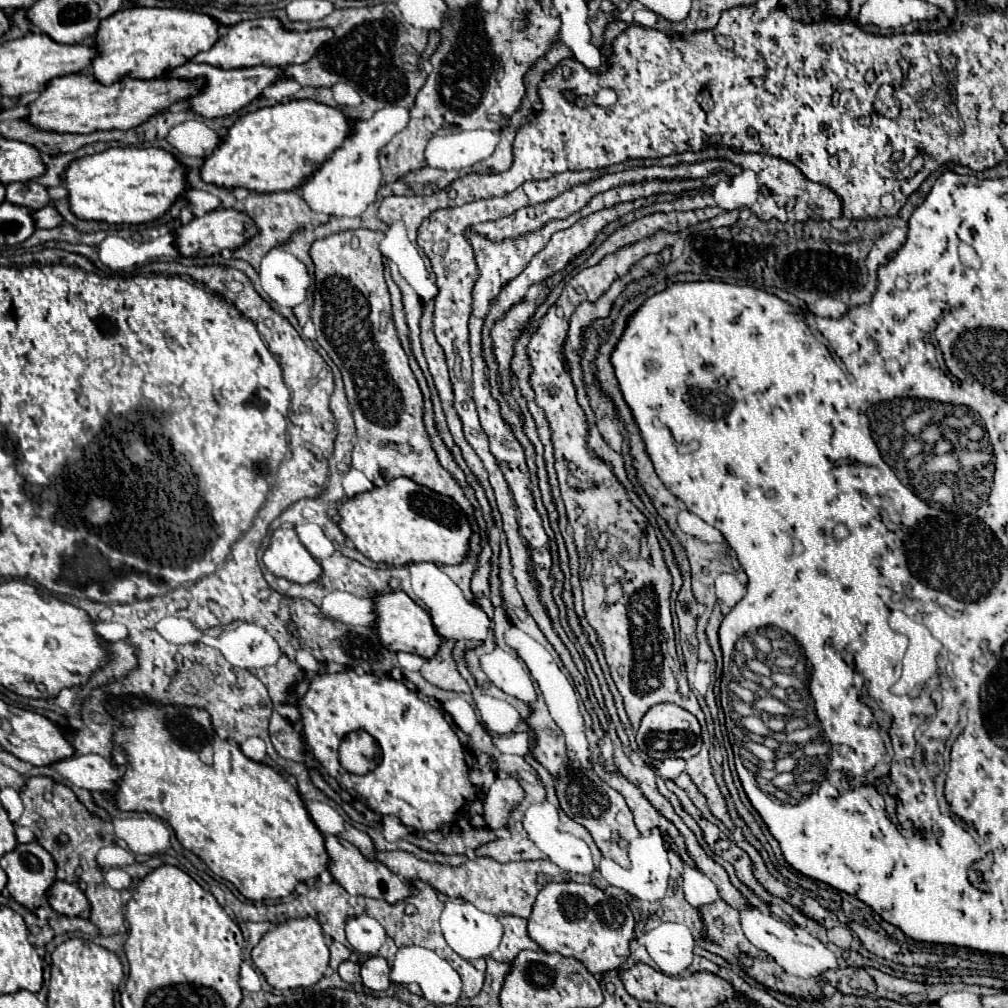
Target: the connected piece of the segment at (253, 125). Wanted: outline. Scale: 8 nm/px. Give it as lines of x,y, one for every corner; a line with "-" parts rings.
289,101
289,103
277,103
273,107
263,107
253,113
245,113
233,123
233,127
229,127
229,135
223,139
223,145
217,147
211,157
205,159
201,177
207,183
227,189
245,187
249,191
267,191
267,193
291,191
301,181
305,181
305,177
311,177
327,161
327,157
345,143
345,139
351,133
353,133
353,121
339,107
329,107
317,101

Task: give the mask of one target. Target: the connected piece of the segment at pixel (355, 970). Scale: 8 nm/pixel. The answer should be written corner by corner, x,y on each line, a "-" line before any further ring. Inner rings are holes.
345,961
345,963
339,965
339,975
345,983
355,983
359,979
359,965
351,963
351,961

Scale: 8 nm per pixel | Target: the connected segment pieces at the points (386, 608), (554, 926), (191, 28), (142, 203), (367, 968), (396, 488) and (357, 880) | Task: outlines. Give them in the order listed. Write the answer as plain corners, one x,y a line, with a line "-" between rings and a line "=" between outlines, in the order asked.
393,591
387,595
377,595
375,609
377,609
377,627
375,629
379,633
381,643
389,651
407,651
407,653
421,655
423,659
429,659
441,647
443,637
437,633
429,613
423,607
419,607
407,593
=
573,881
547,883
533,905
527,921
529,937
547,953
561,953
579,959
591,973
603,973
621,967
629,957
629,941
633,939
635,919
627,903
603,893
595,885
=
131,7
103,19
97,33
99,55
93,61
93,75
99,83
111,85
125,73
137,79
157,79
165,73
185,65
197,53
211,49
219,37
219,21
205,13
189,9
159,9
159,7
=
113,147
73,161
65,171
63,185
69,189
71,211
79,219
115,225
151,223
163,217
177,199
189,191
189,167
159,147
=
369,957
367,961
363,961
361,977
363,977
363,985
369,987
371,991
385,991
391,985
389,965
383,957
=
397,477
385,487
355,495
341,503
337,511
341,515
341,531
371,561
389,567
405,567
409,561
461,565
469,555
473,531
463,509
451,497
433,493
407,477
=
325,835
325,847
327,847
327,853
331,857
329,873
333,875
333,879
349,895
363,895
363,897
385,899
391,905
395,905
397,901
405,901
405,899
409,899
413,895
413,887
407,887
407,881
405,879
401,879
399,875
395,875
381,861
371,861
365,855
361,855
361,851
355,845
351,845
349,841
345,841
341,837
335,837
335,835

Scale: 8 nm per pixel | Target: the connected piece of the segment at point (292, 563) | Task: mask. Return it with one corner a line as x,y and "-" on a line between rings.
291,525
275,529
263,561
273,575
293,583
311,583
321,577
319,561
303,547

